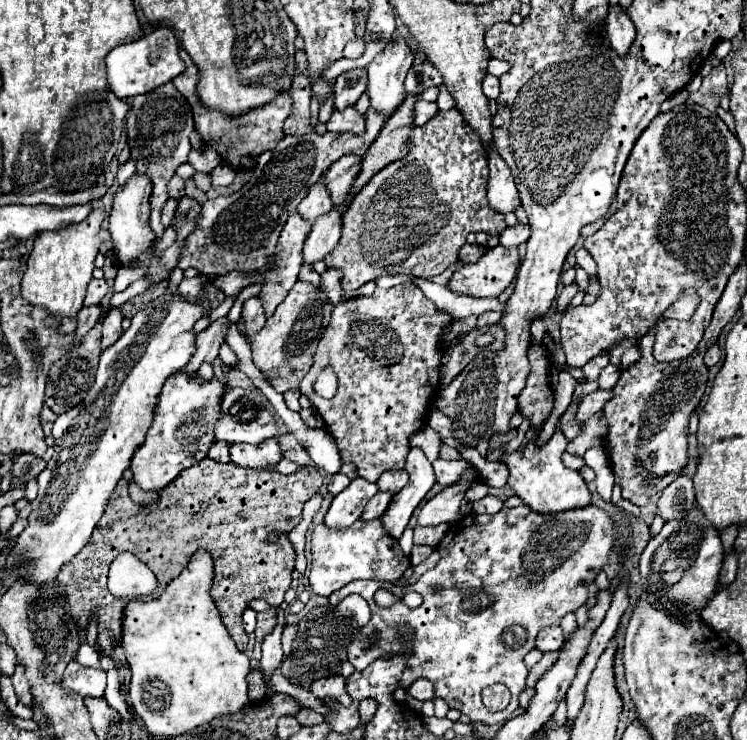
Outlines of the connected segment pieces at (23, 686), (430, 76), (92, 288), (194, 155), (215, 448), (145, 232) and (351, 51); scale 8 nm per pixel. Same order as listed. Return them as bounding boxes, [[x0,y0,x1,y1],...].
[[11,665,32,706],[405,62,443,96],[85,278,107,306],[189,146,221,172],[209,442,229,462],[109,174,155,266],[343,38,365,58]]

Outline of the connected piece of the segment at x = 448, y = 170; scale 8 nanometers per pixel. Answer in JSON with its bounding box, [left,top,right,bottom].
[325,108,507,292]

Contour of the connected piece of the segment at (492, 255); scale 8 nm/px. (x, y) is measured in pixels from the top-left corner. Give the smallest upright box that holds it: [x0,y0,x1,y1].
[449,246,519,298]

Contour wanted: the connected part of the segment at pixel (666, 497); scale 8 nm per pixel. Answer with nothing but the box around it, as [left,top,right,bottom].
[659,476,695,522]

